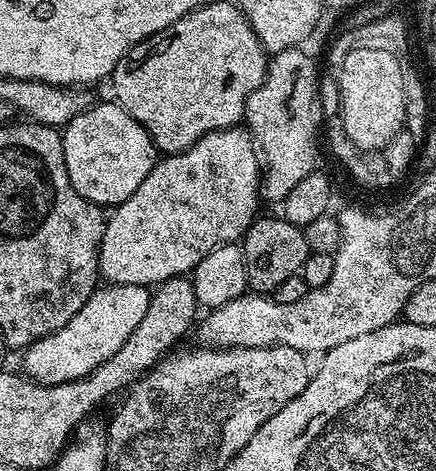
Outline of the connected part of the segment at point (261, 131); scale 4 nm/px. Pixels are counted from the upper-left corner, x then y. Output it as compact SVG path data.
M295 48L292 50L285 50L284 52L280 52L279 54L273 55L273 57L271 57L269 59L269 61L267 61L267 64L266 64L266 78L265 78L265 80L263 80L262 83L260 84L260 88L256 88L256 92L252 92L252 96L248 96L248 100L246 101L246 113L244 115L244 122L245 122L245 125L248 127L248 129L249 129L249 131L250 131L259 151L260 151L261 157L264 159L264 166L265 166L264 185L261 187L260 194L261 194L261 197L263 199L265 199L265 201L267 198L268 201L274 202L274 204L280 204L281 202L283 202L283 200L288 196L288 192L292 192L292 188L296 188L296 184L300 184L300 180L304 180L304 176L308 176L319 165L319 162L318 162L318 138L319 138L319 142L320 142L320 135L323 133L323 130L324 130L324 119L322 116L322 101L320 101L318 99L318 88L320 85L320 77L318 78L318 66L317 66L317 64L314 63L313 60L310 59L309 56L306 55L304 51L305 51L305 49Z

